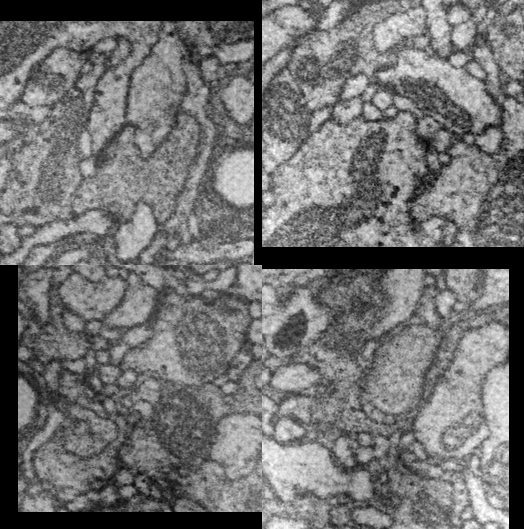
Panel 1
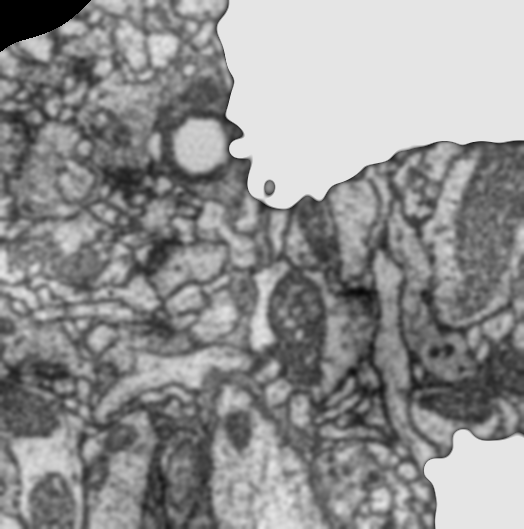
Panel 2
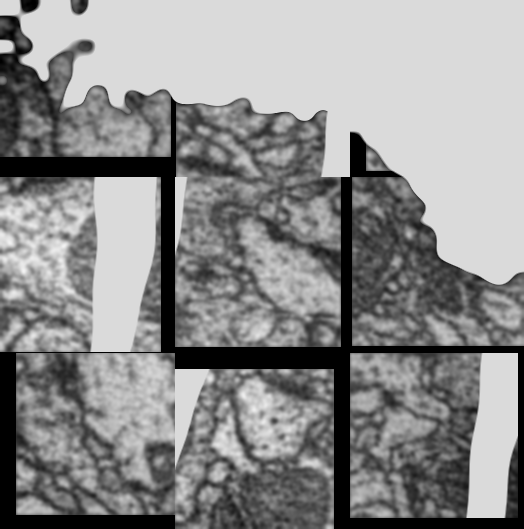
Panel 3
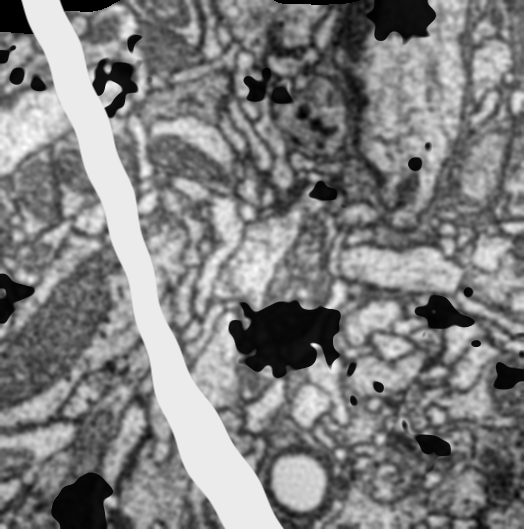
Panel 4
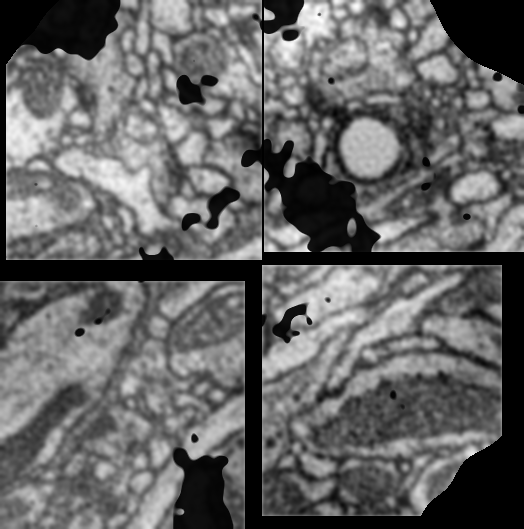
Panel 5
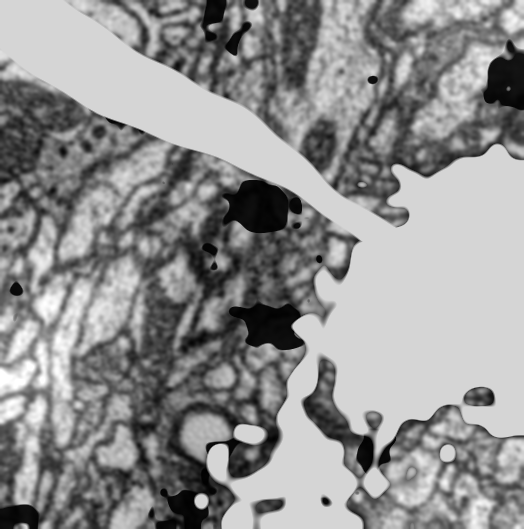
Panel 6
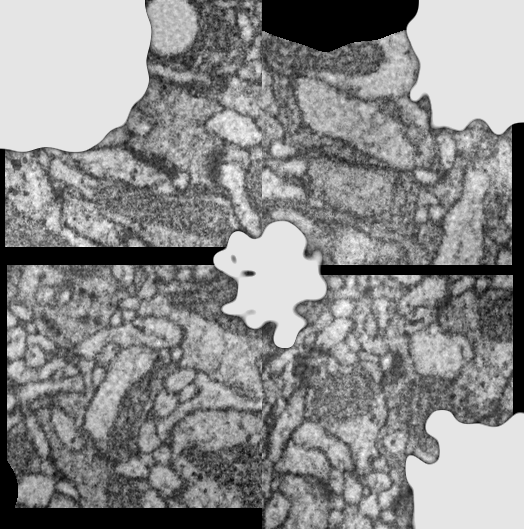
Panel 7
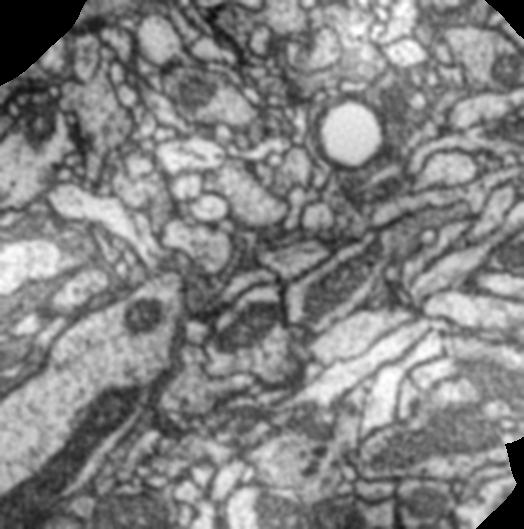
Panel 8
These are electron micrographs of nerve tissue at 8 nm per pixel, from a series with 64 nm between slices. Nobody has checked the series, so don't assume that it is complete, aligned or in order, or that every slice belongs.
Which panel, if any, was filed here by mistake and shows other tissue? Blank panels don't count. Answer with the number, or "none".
3

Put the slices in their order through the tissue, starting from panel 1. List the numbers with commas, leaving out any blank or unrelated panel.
1, 7, 4, 2, 5, 8, 6

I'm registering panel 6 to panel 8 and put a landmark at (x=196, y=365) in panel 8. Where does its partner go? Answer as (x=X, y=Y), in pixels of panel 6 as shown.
(x=227, y=171)

